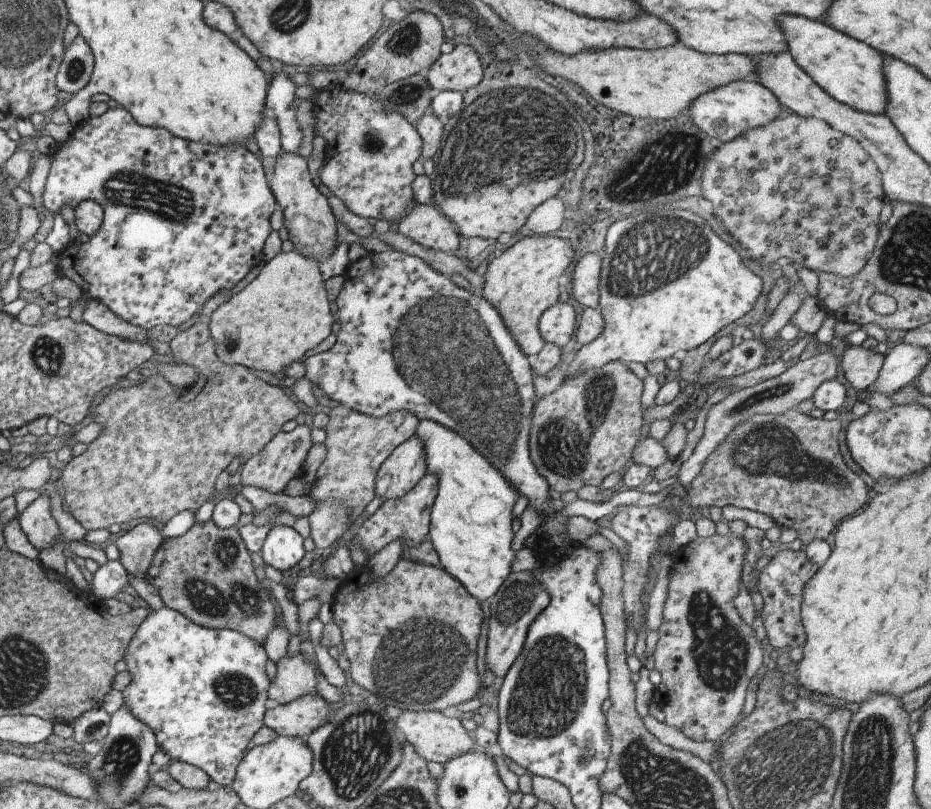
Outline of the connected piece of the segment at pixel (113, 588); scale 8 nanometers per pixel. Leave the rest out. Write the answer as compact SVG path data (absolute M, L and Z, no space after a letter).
M107 560L93 574L92 594L101 599L115 597L127 584L126 572L119 560Z

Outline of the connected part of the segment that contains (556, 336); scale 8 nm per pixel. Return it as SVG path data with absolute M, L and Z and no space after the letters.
M557 302L542 313L539 331L546 343L561 349L568 344L576 330L576 312L572 305Z

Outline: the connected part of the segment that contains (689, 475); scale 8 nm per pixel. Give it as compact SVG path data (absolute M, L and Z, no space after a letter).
M830 350L830 352L823 352L823 354L816 354L808 359L800 360L782 374L763 380L757 385L734 391L714 403L705 416L705 429L702 438L696 444L690 458L681 464L678 474L679 490L682 492L686 490L682 487L689 485L698 476L703 462L709 457L709 454L738 423L745 423L748 418L757 414L784 414L790 409L796 409L802 400L813 397L818 386L823 382L836 379L836 376L838 376L838 360Z

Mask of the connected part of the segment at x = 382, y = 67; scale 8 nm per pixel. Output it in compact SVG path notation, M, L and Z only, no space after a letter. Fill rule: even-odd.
M408 12L397 24L388 26L372 46L358 58L350 73L344 73L339 81L346 91L370 95L387 84L425 73L441 55L440 46L445 42L445 34L440 20L424 12Z

